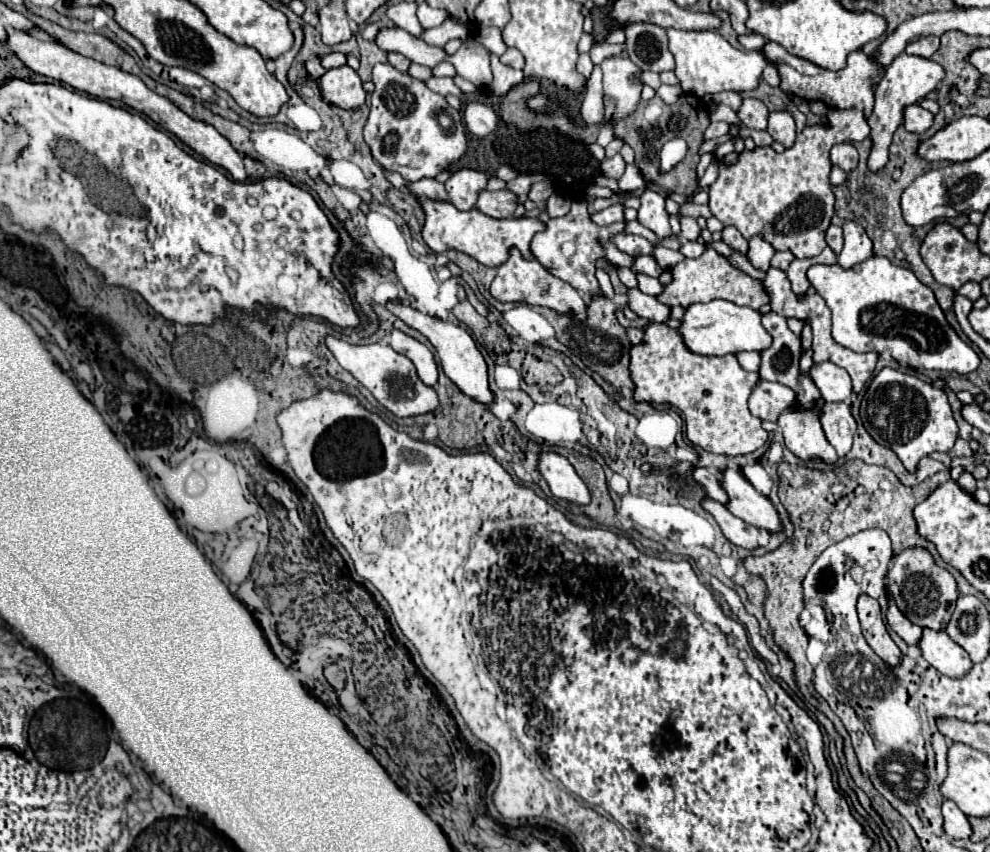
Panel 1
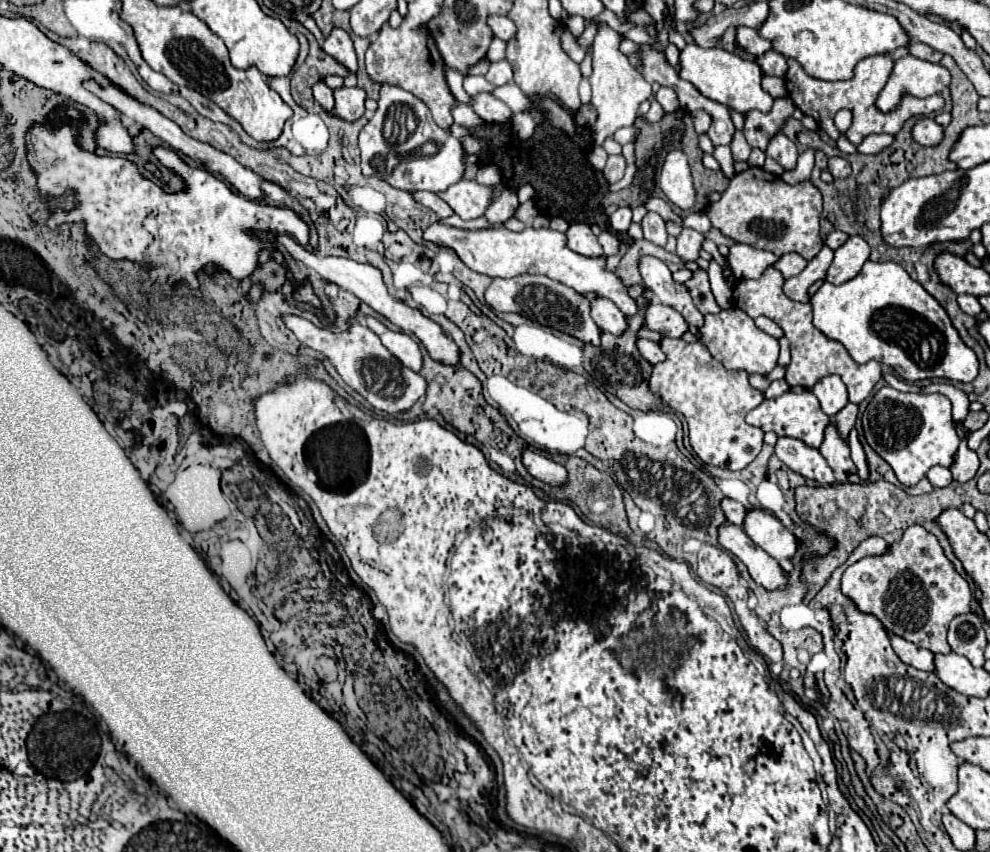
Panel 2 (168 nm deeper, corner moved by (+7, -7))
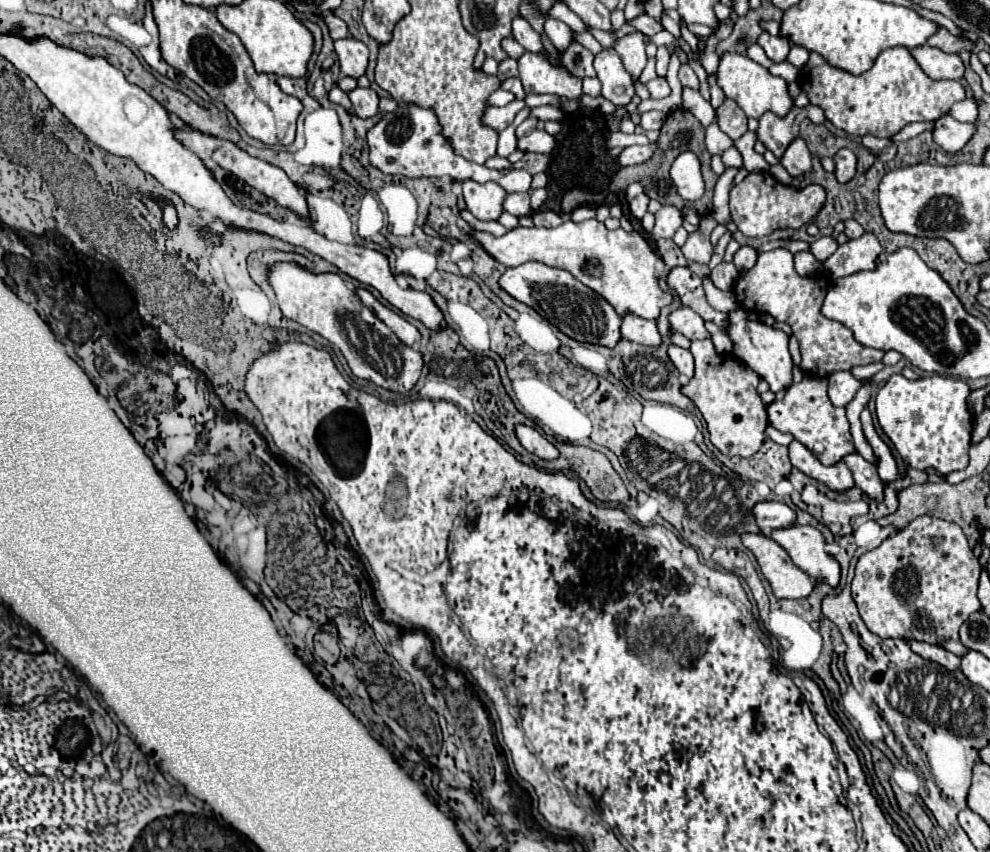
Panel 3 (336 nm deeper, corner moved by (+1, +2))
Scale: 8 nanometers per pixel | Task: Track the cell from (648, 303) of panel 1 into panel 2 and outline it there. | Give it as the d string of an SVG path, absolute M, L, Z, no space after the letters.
M650 304L646 310L646 328L660 332L664 338L682 338L688 332L688 322L670 306Z

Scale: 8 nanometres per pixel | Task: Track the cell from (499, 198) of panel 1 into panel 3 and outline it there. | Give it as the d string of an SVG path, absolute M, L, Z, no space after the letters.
M508 193L504 199L504 211L520 217L520 215L532 215L530 209L530 195L528 193Z

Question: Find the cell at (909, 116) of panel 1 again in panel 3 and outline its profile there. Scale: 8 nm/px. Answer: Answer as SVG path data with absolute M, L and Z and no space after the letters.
M942 115L934 121L934 143L938 143L946 153L960 151L966 141L972 137L974 125L972 123L960 123L954 121L950 115Z

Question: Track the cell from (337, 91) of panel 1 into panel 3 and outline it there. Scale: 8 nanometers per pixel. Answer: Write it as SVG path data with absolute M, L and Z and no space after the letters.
M356 87L348 93L348 97L358 117L374 117L378 113L378 95L372 89Z

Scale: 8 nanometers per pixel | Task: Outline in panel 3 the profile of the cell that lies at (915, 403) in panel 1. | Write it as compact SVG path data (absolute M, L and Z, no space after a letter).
M892 375L876 395L876 417L906 465L920 471L932 467L946 475L968 465L972 433L972 415L966 407L968 393L970 387L962 379L932 375L910 381L902 375Z

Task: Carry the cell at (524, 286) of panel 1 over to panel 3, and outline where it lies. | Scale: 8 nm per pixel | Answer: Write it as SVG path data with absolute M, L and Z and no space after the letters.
M528 261L518 267L506 269L498 285L514 299L536 309L544 319L548 319L562 333L566 333L568 337L576 341L614 347L618 339L622 337L620 335L620 315L616 313L616 309L604 297L598 297L598 293L582 285L576 277L572 277L564 269L548 267L538 261Z

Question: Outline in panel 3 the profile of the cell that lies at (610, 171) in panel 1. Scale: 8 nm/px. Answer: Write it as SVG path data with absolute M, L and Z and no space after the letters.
M650 143L650 145L632 145L632 147L624 147L622 153L618 155L618 165L620 167L630 167L630 165L638 165L638 163L644 163L652 157L656 149L656 143Z

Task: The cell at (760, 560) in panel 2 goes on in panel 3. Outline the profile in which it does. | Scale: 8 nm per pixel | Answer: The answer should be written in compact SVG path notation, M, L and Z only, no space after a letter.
M742 533L740 539L744 547L754 553L760 571L772 585L776 597L802 599L810 595L814 581L790 561L788 553L776 541L762 533Z

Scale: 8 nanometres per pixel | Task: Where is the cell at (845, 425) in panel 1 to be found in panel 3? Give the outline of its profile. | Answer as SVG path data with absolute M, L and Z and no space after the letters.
M850 453L850 455L846 455L842 461L850 467L856 485L858 485L868 497L872 497L872 499L876 499L876 501L882 501L884 483L880 481L880 477L878 477L878 473L876 473L876 467L874 467L870 461L866 461L864 457L860 457L858 453Z

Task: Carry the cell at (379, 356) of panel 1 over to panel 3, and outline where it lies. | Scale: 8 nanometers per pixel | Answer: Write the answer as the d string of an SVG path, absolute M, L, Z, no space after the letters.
M276 263L268 271L268 281L276 291L284 317L298 321L336 345L356 377L372 381L392 393L408 393L416 385L424 367L422 353L404 345L368 307L364 307L356 291L350 289L340 275L314 275L294 263Z

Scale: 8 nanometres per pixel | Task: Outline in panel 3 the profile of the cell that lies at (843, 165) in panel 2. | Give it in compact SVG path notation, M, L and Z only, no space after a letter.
M840 149L834 155L834 163L836 163L834 175L840 183L846 183L854 177L854 173L856 173L856 155L850 149Z

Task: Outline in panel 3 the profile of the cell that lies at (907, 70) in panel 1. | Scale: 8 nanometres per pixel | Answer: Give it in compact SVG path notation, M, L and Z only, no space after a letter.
M920 45L910 49L910 55L916 59L916 63L922 67L922 71L934 79L960 79L964 75L964 63L958 55L944 53L940 49Z

